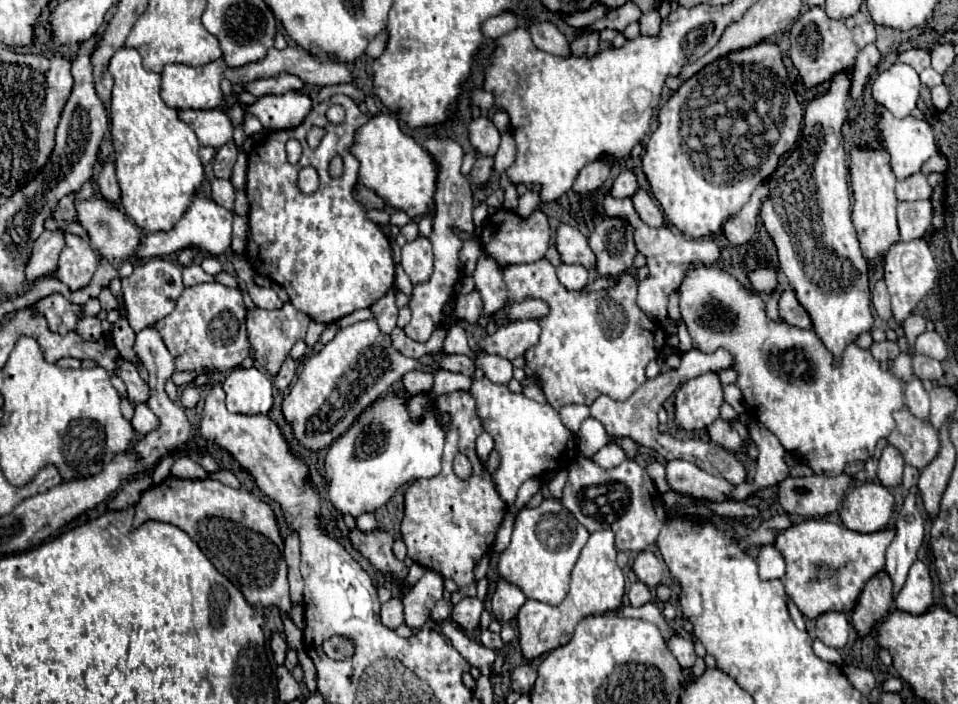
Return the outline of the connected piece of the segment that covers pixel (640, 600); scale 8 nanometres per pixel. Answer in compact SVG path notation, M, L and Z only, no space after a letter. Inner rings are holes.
M636 581L636 583L632 583L628 597L630 597L632 607L640 607L640 605L644 605L644 603L648 603L652 599L652 593L650 593L648 585L644 585L642 581Z

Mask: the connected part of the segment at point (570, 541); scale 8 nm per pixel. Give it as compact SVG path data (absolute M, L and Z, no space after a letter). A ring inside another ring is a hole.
M544 499L536 509L522 509L516 515L512 541L500 553L498 571L504 581L516 585L528 599L546 605L560 605L568 593L570 571L586 545L588 531L556 499Z

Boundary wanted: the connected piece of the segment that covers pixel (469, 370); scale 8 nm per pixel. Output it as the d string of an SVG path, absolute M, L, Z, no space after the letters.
M438 353L438 355L434 355L438 361L440 361L440 365L444 365L444 369L446 371L454 371L454 373L462 373L462 375L472 375L474 373L474 361L472 359L468 359L468 357L464 357L464 355L446 355L446 353Z

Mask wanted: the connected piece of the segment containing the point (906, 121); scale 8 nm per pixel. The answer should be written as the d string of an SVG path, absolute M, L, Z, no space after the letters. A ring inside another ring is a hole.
M878 105L878 113L882 117L882 121L878 123L878 127L882 131L882 145L888 149L890 157L892 157L892 171L894 171L896 179L906 179L906 177L910 177L914 173L920 173L922 163L928 161L934 153L938 153L930 123L920 121L916 117L898 119L898 117L890 115L886 109L882 109L882 105Z

